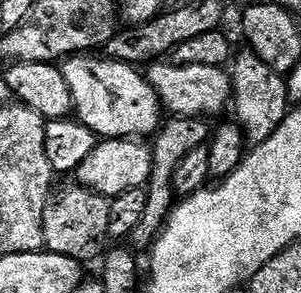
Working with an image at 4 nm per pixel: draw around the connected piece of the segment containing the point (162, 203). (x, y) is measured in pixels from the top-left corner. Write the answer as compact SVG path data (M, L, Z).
M171 116L160 125L153 138L154 156L153 172L151 181L147 183L145 189L147 192L147 203L145 204L145 216L141 219L141 224L133 228L129 239L132 247L144 246L150 247L155 239L163 233L163 227L167 225L167 218L170 217L173 207L177 202L175 192L175 173L181 160L193 152L193 148L208 145L209 139L213 134L213 126L206 117L201 118L180 118Z

